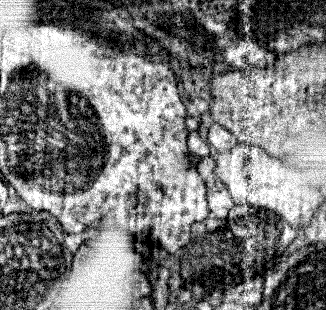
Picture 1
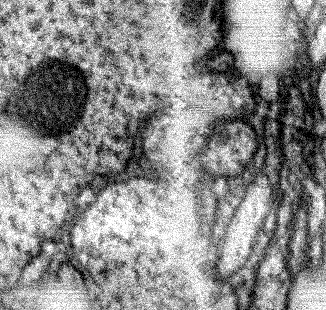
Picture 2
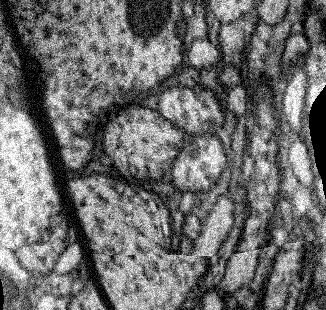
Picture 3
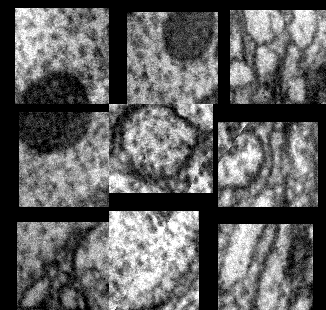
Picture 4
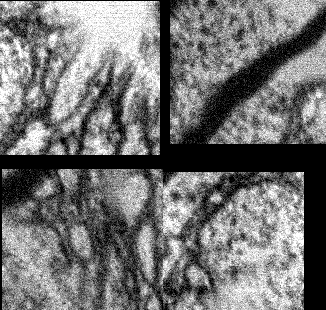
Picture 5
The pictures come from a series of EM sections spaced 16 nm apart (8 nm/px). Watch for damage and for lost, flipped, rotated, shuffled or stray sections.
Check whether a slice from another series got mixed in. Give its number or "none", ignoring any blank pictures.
1

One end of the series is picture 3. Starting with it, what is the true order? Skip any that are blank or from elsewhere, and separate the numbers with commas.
3, 4, 2, 5

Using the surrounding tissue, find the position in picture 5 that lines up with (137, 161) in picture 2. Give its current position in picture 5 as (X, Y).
(295, 134)

